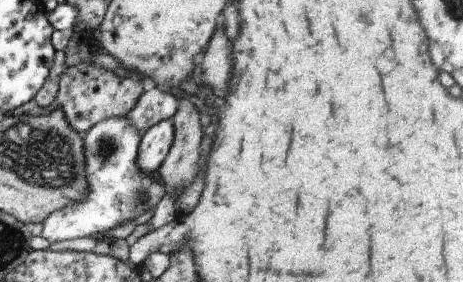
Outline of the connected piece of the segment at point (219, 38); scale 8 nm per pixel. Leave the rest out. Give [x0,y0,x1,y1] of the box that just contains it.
[191,28,232,96]

